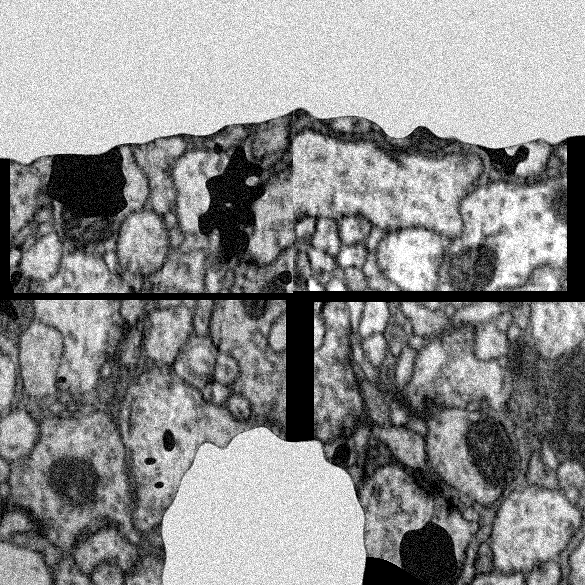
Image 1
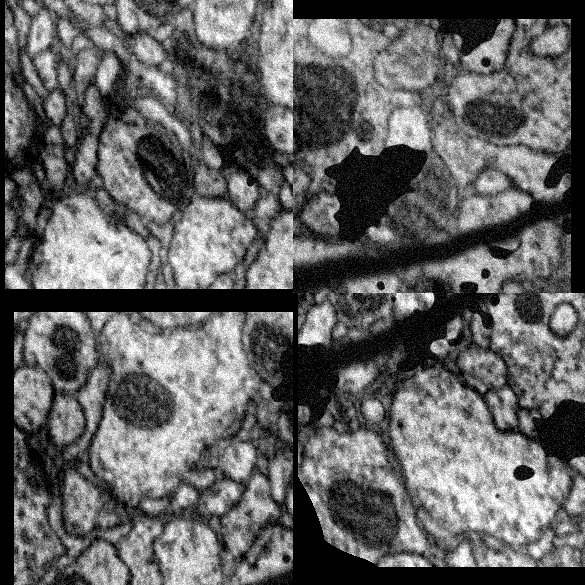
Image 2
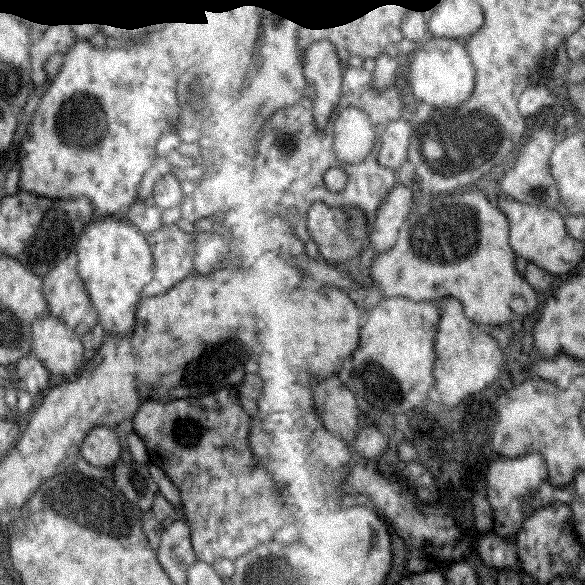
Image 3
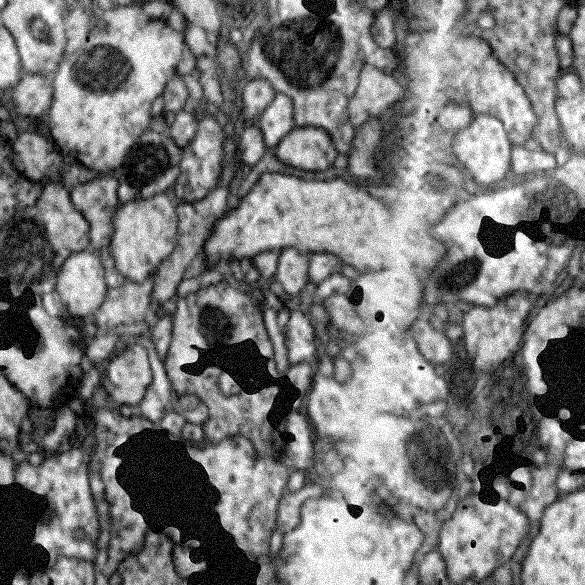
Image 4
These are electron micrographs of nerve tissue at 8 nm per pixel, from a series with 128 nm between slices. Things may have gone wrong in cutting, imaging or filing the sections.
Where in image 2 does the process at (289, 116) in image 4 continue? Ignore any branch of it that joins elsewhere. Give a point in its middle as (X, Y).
(295, 185)

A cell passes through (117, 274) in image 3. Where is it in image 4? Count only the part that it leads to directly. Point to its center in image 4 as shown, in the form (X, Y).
(145, 230)

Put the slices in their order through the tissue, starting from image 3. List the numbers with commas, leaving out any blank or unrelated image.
3, 2, 1, 4

